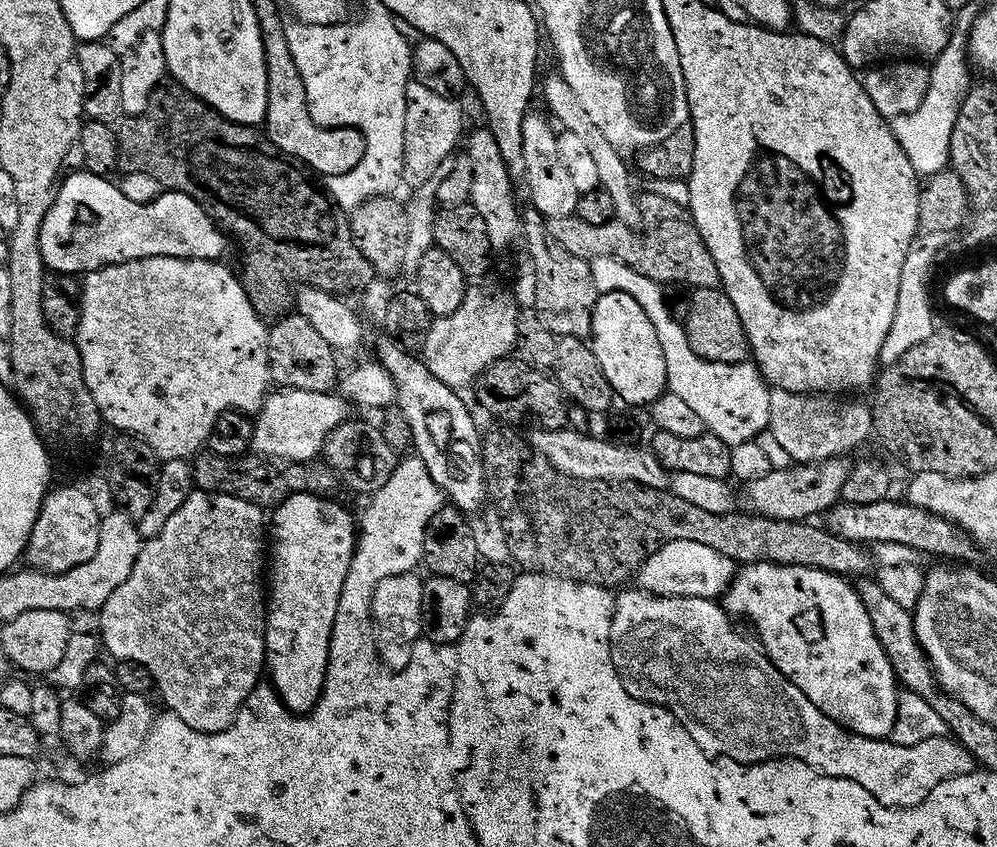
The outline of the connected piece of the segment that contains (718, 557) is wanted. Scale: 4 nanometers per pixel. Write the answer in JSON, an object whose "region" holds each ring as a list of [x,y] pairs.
{"region":[[[670,542],[663,544],[654,555],[642,565],[638,573],[639,587],[653,596],[685,596],[699,600],[716,600],[732,586],[738,565],[735,560],[710,550],[710,546],[701,546],[699,542]]]}

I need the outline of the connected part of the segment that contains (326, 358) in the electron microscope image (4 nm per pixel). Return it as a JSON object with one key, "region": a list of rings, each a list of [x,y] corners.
{"region":[[[288,314],[283,318],[275,321],[271,325],[268,333],[268,371],[270,380],[273,385],[279,386],[281,389],[293,388],[294,390],[310,390],[311,392],[332,392],[338,384],[338,371],[336,372],[336,356],[337,349],[330,346],[330,342],[326,342],[326,338],[322,338],[322,334],[318,334],[318,330],[314,330],[314,326],[310,326],[310,322],[306,322],[306,318],[299,314]]]}

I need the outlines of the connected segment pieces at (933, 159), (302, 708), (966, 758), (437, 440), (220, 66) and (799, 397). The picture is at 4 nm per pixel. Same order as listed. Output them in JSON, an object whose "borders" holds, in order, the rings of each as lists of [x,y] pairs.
{"borders":[[[[970,2],[955,13],[950,42],[946,50],[942,50],[942,54],[937,56],[931,65],[930,90],[922,106],[918,106],[914,114],[898,116],[891,121],[890,127],[896,141],[902,146],[906,158],[910,158],[910,166],[914,166],[914,170],[921,177],[937,176],[949,167],[954,126],[958,122],[960,108],[967,100],[974,84],[974,79],[972,80],[971,74],[968,73],[968,68],[970,69],[968,40],[972,37],[972,27],[975,26],[981,11],[981,5]]],[[[298,493],[277,507],[276,517],[270,520],[270,591],[266,596],[264,629],[266,672],[269,677],[272,675],[270,684],[281,702],[297,714],[316,709],[324,693],[334,622],[340,612],[343,587],[356,550],[357,521],[352,521],[351,514],[332,500],[323,495]]],[[[852,732],[852,777],[848,780],[866,790],[882,806],[887,808],[917,808],[928,793],[950,778],[965,776],[977,771],[976,759],[959,742],[948,736],[939,736],[930,742],[918,742],[918,746],[898,746],[891,739],[871,740]]],[[[387,342],[388,344],[384,344],[380,348],[380,356],[378,356],[379,363],[381,363],[384,367],[384,369],[387,370],[388,373],[390,373],[391,377],[395,380],[395,388],[396,388],[396,399],[397,399],[397,409],[400,408],[401,414],[404,416],[404,420],[406,423],[408,423],[408,426],[410,428],[410,432],[412,434],[412,440],[417,448],[418,451],[418,458],[422,462],[426,462],[426,470],[430,470],[430,480],[432,481],[433,485],[439,491],[445,492],[448,496],[449,500],[452,501],[453,504],[456,505],[457,508],[460,509],[461,512],[465,514],[476,514],[481,511],[482,505],[480,503],[483,502],[483,500],[486,500],[486,468],[485,465],[482,463],[482,456],[480,460],[480,452],[476,447],[480,444],[480,432],[478,429],[476,429],[476,420],[474,417],[472,417],[472,412],[470,409],[466,408],[464,404],[464,400],[462,397],[463,395],[460,395],[455,389],[449,387],[448,384],[444,384],[441,382],[440,379],[435,378],[432,374],[430,374],[430,370],[428,368],[428,365],[424,363],[423,359],[420,359],[419,357],[414,358],[412,355],[413,353],[410,353],[405,347],[402,347],[401,345],[398,345],[394,342]]],[[[180,14],[180,42],[162,42],[166,54],[168,76],[176,79],[175,83],[183,91],[192,93],[230,122],[245,124],[248,128],[263,125],[268,118],[268,52],[266,47],[264,48],[264,32],[260,29],[260,21],[261,17],[258,14]]],[[[781,388],[775,389],[770,398],[770,422],[768,432],[778,438],[778,446],[790,454],[796,464],[817,464],[845,457],[855,450],[859,444],[864,444],[873,435],[872,409],[867,403],[859,404],[856,398],[837,398],[832,394],[794,394]]]]}

